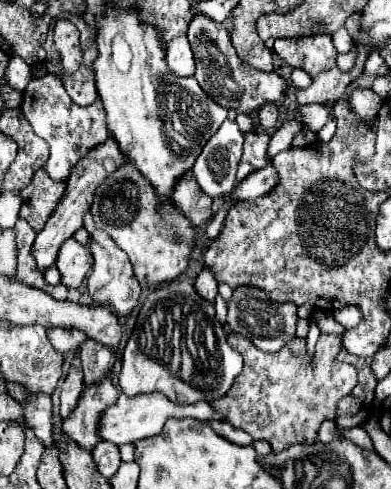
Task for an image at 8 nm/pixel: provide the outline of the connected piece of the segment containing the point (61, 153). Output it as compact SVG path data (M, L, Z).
M46 74L42 78L34 78L26 92L32 98L32 104L24 106L22 102L22 112L30 120L34 132L42 136L50 144L50 158L46 162L46 170L54 180L66 180L74 168L92 148L102 144L106 138L110 138L110 130L106 124L106 110L100 100L94 104L82 108L74 104L64 88L64 82L56 74Z

